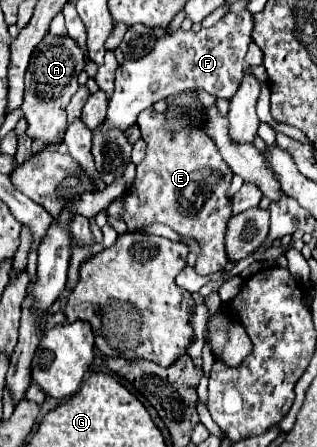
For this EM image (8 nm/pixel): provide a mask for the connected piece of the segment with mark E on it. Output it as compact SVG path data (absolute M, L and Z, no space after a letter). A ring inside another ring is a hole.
M153 108L143 110L137 116L137 126L141 130L141 138L147 142L147 154L141 160L141 164L137 166L137 176L135 176L133 184L123 194L125 208L121 212L121 220L127 224L127 232L139 232L153 222L161 222L161 224L167 224L169 228L173 228L177 234L197 240L197 244L201 246L201 254L197 256L195 272L201 276L209 276L213 272L219 272L227 264L223 238L225 238L227 220L231 218L231 200L227 198L227 188L231 184L233 172L229 170L229 166L225 164L221 154L217 154L215 142L203 130L197 130L197 128L187 130L185 128L185 130L179 130L173 134L173 132L167 132L163 128L163 124L165 124L165 116L155 112Z

